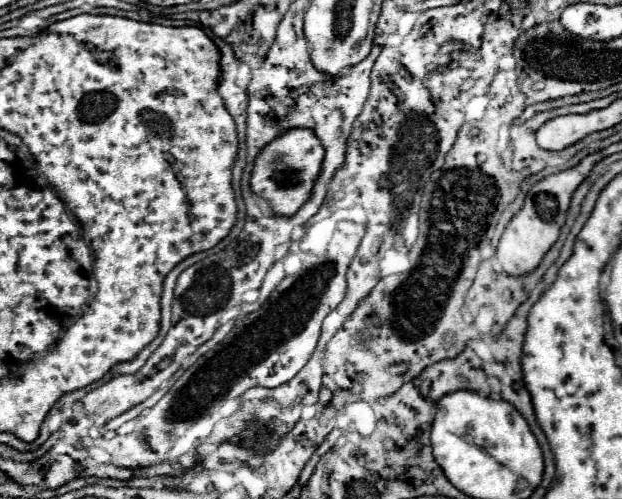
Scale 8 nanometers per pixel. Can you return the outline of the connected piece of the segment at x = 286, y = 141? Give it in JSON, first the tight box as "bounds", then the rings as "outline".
{"bounds":[251,129,323,215],"outline":[[[291,129],[269,143],[257,157],[251,175],[251,189],[269,199],[275,215],[293,215],[309,197],[313,181],[319,175],[323,161],[323,147],[309,129]]]}

